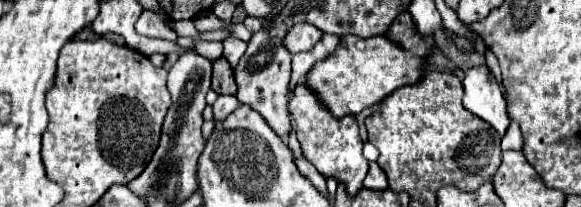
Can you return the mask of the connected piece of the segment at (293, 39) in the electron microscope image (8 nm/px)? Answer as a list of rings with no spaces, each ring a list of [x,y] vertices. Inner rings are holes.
[[[294,25],[288,29],[288,37],[284,37],[284,47],[290,53],[300,53],[300,51],[310,51],[314,43],[318,43],[322,37],[322,31],[316,29],[314,25]]]

